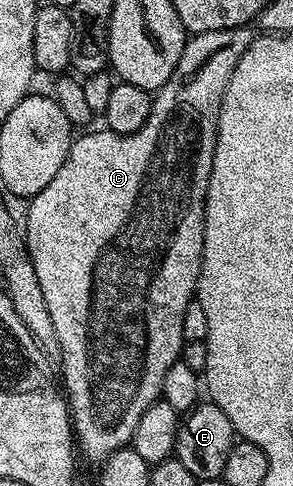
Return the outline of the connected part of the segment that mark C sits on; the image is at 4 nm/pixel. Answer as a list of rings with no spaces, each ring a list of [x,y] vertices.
[[[254,28],[226,29],[225,31],[205,31],[188,36],[185,51],[181,51],[181,59],[177,59],[177,67],[173,75],[160,87],[151,98],[149,119],[145,119],[145,127],[141,131],[133,131],[129,135],[112,133],[110,129],[100,128],[100,133],[87,133],[84,137],[76,136],[71,142],[71,150],[61,163],[61,171],[53,175],[49,187],[45,187],[35,197],[30,198],[27,209],[27,225],[25,221],[25,240],[27,250],[33,263],[33,271],[37,271],[37,283],[41,283],[41,291],[45,295],[45,303],[49,307],[49,316],[53,319],[53,328],[57,330],[57,343],[61,343],[59,361],[63,365],[61,383],[65,388],[65,396],[73,422],[73,433],[78,448],[91,461],[102,463],[119,449],[130,446],[133,431],[137,431],[137,422],[141,415],[154,401],[160,400],[165,383],[165,371],[180,360],[185,344],[181,322],[185,319],[185,307],[195,297],[195,288],[199,282],[201,259],[203,258],[203,220],[205,219],[205,199],[209,187],[209,175],[213,167],[213,155],[219,130],[219,112],[225,99],[225,91],[233,79],[233,71],[237,63],[241,63],[241,55],[250,47],[257,33]]]

